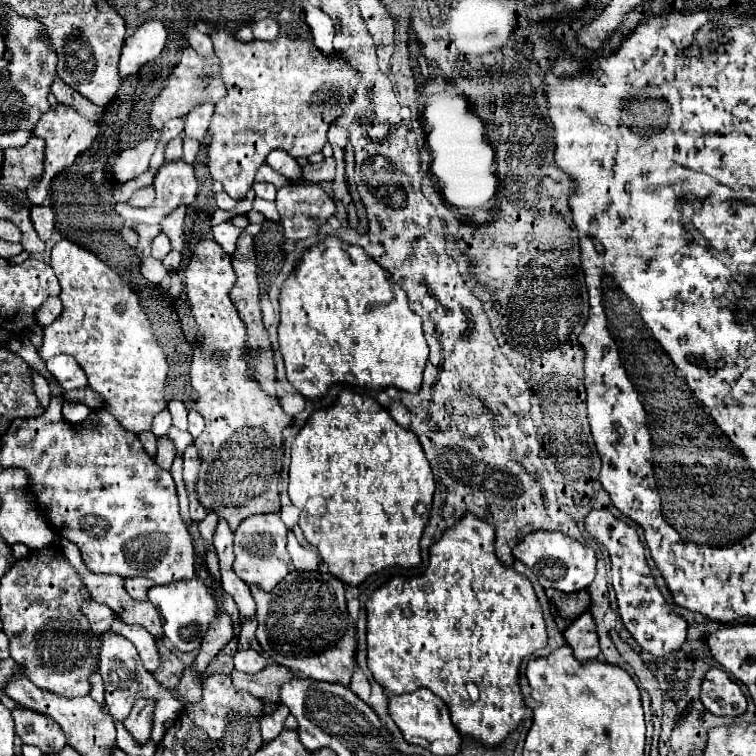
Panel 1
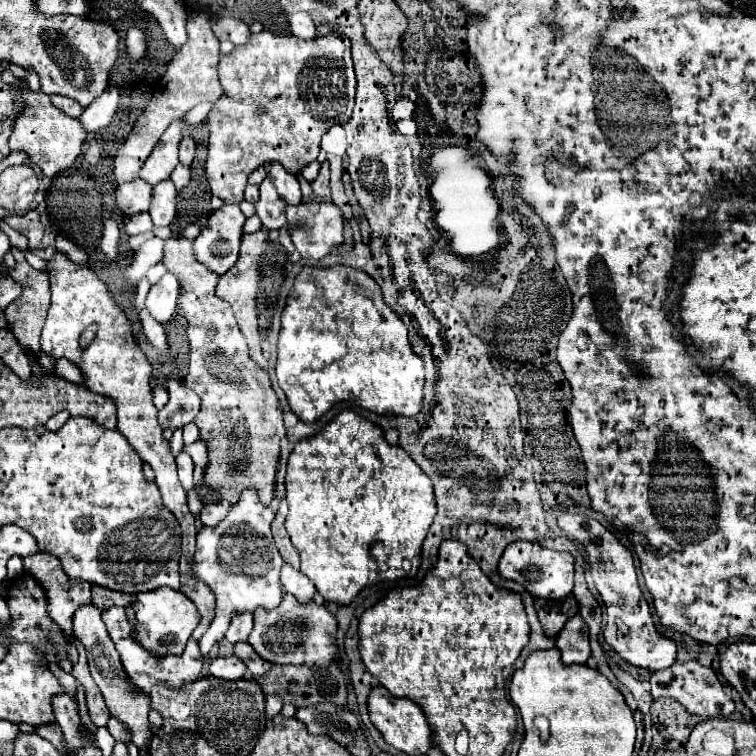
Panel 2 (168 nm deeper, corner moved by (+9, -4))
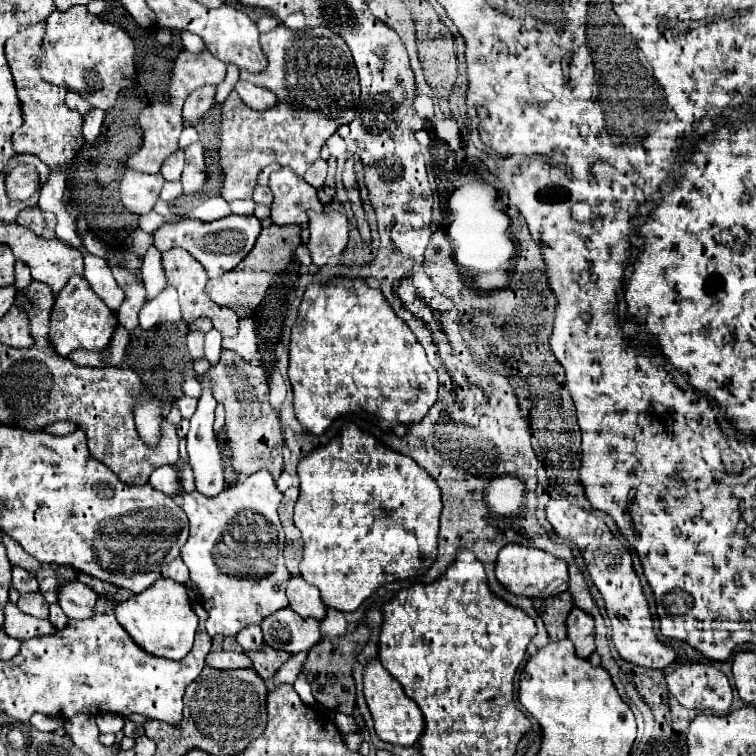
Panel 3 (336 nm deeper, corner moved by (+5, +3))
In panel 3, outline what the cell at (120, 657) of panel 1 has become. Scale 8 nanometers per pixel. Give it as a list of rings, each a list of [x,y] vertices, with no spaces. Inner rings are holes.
[[[70,581],[60,587],[58,603],[68,619],[90,619],[90,615],[94,615],[96,601],[98,593],[82,581]]]

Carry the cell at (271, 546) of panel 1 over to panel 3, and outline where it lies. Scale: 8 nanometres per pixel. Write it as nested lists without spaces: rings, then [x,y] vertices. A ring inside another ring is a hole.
[[[258,471],[250,477],[242,477],[234,487],[224,489],[214,499],[208,499],[198,491],[184,495],[182,509],[190,519],[190,535],[186,545],[180,549],[180,553],[182,553],[182,561],[190,569],[190,579],[198,585],[204,597],[202,605],[208,611],[206,631],[210,637],[236,635],[244,625],[260,623],[264,617],[272,615],[274,611],[288,607],[288,597],[284,589],[286,589],[286,581],[290,579],[290,573],[282,557],[284,531],[276,513],[280,501],[282,501],[282,493],[278,491],[268,471]]]

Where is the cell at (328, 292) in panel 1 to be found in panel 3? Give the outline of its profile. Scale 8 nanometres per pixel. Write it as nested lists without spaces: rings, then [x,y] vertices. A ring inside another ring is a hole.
[[[330,277],[326,283],[308,285],[292,327],[288,377],[294,389],[294,413],[304,429],[314,435],[322,435],[338,415],[360,411],[376,415],[386,431],[392,431],[396,423],[418,423],[436,403],[438,391],[436,371],[410,327],[396,317],[382,291],[372,289],[366,279],[354,277]]]

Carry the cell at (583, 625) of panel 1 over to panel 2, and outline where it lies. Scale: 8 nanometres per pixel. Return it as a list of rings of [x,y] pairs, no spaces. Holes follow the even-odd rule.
[[[580,614],[566,622],[566,626],[556,638],[556,646],[562,652],[564,664],[586,664],[586,660],[590,658],[590,642],[588,626],[584,624]]]

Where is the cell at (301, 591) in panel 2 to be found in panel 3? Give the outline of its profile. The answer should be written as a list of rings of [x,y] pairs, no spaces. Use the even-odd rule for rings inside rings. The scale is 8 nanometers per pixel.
[[[300,575],[290,577],[286,595],[290,599],[290,607],[302,615],[302,617],[314,617],[314,619],[324,619],[326,607],[318,595],[318,589],[310,583],[306,583]]]

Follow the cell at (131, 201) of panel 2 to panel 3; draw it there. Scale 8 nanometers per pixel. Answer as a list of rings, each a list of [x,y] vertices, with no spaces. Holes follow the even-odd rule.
[[[126,171],[120,181],[120,199],[128,211],[136,215],[146,215],[158,201],[162,185],[164,179],[160,173],[146,175],[138,171]]]

